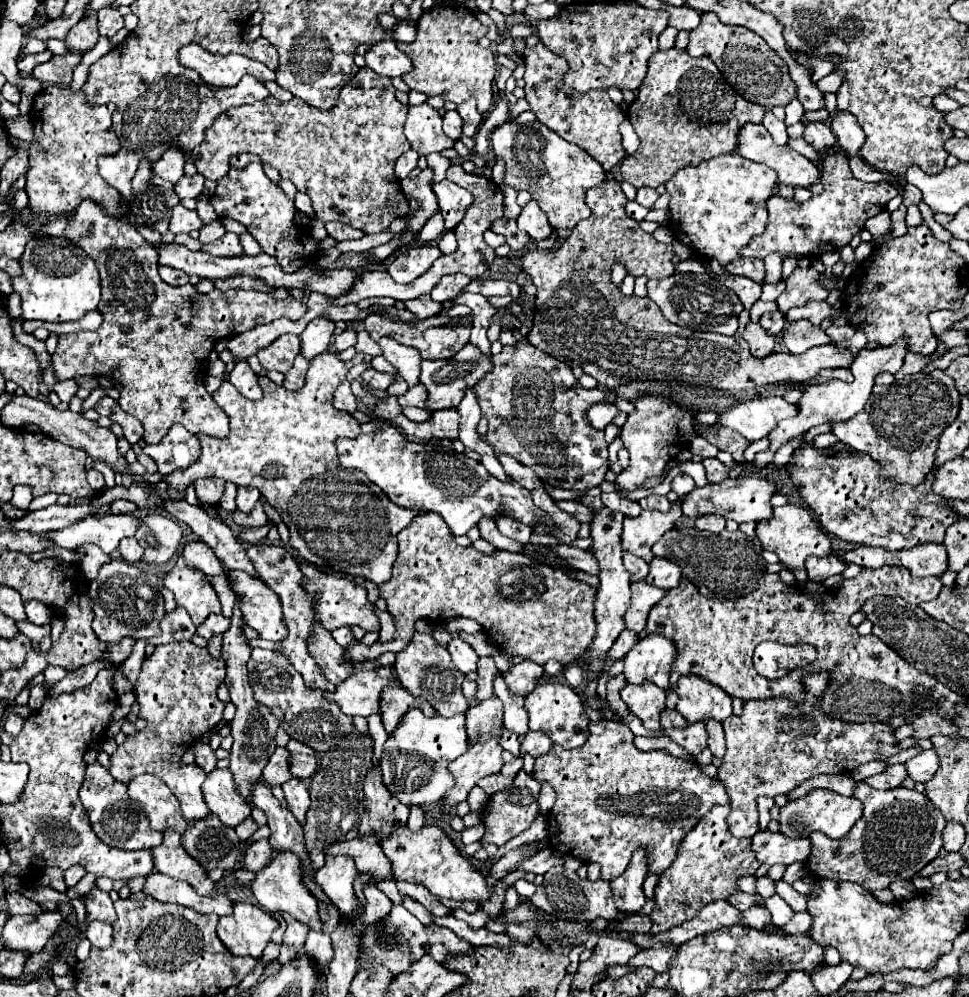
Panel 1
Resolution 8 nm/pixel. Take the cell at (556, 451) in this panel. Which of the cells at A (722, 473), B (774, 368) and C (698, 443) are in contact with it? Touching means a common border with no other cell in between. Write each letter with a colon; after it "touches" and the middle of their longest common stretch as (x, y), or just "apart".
A: apart
B: touches (549, 354)
C: apart

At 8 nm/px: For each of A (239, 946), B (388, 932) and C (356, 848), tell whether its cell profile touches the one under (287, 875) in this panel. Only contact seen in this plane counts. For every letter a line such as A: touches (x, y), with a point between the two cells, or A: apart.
A: touches (264, 909)
B: apart
C: apart

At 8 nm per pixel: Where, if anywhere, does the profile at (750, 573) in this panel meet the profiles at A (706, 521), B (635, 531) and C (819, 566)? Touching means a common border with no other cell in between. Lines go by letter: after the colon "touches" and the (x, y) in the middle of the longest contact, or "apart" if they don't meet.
A: touches (708, 529)
B: touches (658, 540)
C: apart

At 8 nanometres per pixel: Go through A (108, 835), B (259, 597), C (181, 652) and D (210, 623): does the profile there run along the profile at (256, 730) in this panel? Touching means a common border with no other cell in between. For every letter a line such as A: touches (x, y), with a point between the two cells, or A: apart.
A: apart
B: touches (240, 612)
C: touches (226, 669)
D: touches (228, 627)

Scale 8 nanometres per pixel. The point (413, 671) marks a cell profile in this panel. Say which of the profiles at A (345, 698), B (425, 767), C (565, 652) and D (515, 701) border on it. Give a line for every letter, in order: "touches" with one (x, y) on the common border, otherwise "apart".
A: touches (397, 675)
B: touches (450, 716)
C: touches (407, 644)
D: apart

